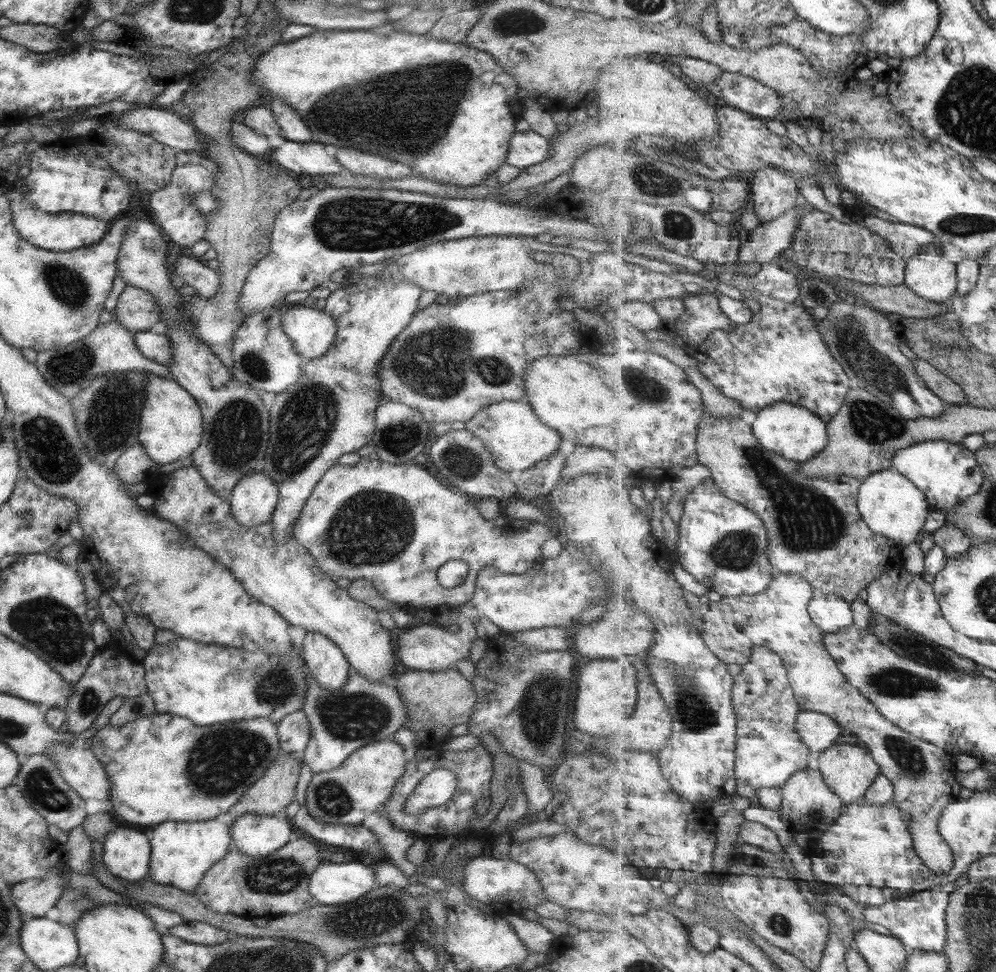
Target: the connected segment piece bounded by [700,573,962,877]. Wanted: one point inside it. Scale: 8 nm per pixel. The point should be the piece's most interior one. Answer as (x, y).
(924, 776)

